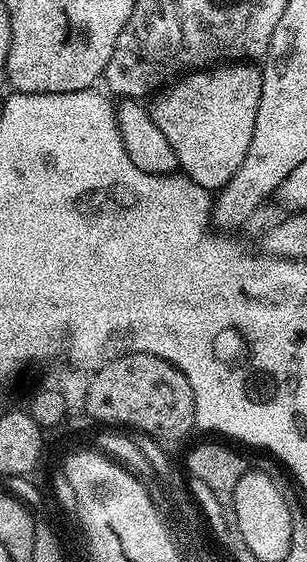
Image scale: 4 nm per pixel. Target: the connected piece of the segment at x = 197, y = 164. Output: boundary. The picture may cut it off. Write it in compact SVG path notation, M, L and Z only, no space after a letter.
M228 61L223 65L193 71L169 82L150 103L154 125L162 131L162 137L170 141L179 170L212 193L219 192L226 181L238 173L238 165L242 165L246 149L250 149L250 137L254 137L254 117L258 117L262 73L252 67L255 66L244 61Z

